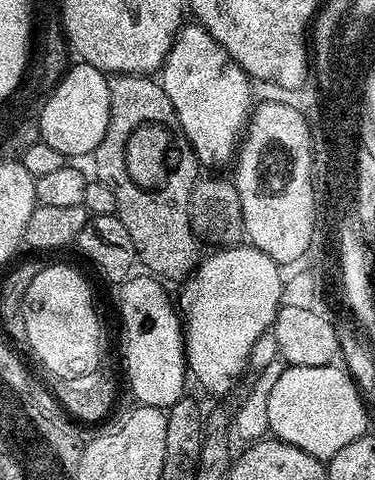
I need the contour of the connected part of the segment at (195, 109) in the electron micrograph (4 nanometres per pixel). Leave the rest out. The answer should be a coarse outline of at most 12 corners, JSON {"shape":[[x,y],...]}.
{"shape":[[200,25],[159,72],[198,164],[234,158],[245,70]]}

